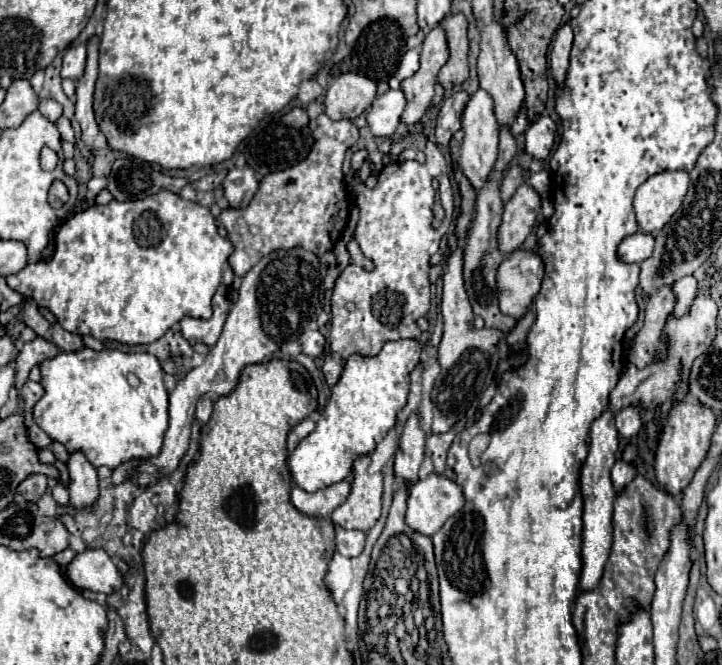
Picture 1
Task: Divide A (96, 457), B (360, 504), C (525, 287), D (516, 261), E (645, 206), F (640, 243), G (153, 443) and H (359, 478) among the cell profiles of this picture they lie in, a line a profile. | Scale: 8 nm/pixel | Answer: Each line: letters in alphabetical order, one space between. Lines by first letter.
A G
B H
C D
E
F

